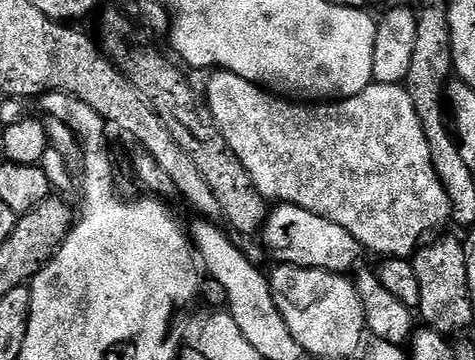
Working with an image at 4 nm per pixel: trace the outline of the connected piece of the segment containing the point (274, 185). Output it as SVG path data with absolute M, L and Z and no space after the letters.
M223 68L209 73L207 78L206 101L216 126L226 136L228 147L250 172L263 198L276 204L289 202L326 220L334 220L334 224L342 224L346 232L355 236L361 247L367 251L377 250L384 254L380 256L388 258L411 259L425 239L432 236L427 234L442 229L447 218L453 217L448 189L432 159L432 145L414 100L403 85L373 84L353 98L301 104L296 100L287 102L284 99L287 97L277 96Z

